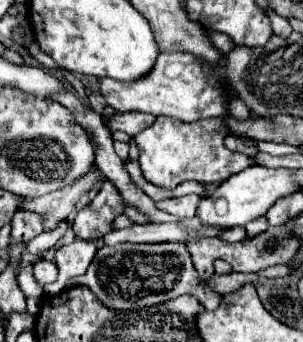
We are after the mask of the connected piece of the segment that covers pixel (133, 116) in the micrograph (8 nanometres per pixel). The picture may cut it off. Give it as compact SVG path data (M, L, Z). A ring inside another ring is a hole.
M117 112L117 114L109 116L109 118L105 118L105 126L111 132L123 130L129 136L135 136L137 132L141 132L147 126L151 126L153 122L155 122L155 116L151 116L151 114L137 114L137 112Z

